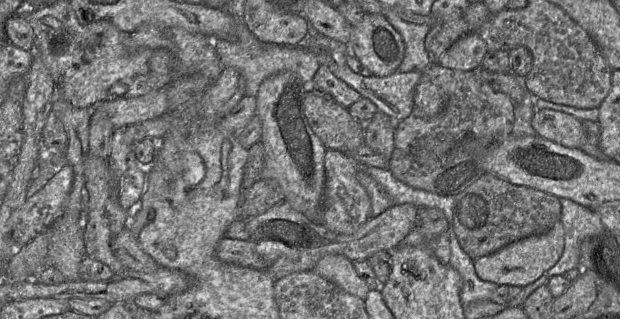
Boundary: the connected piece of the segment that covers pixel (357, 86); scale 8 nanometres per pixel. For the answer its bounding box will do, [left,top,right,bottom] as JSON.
[322,55,422,121]

